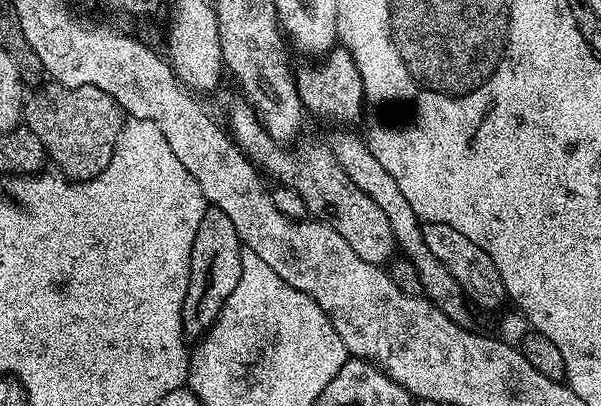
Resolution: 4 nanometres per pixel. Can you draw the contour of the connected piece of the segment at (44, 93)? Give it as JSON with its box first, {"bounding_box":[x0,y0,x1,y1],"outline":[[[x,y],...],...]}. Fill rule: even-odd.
{"bounding_box":[23,81,127,181],"outline":[[[52,81],[34,91],[37,92],[30,99],[28,96],[24,100],[23,123],[35,133],[35,137],[39,137],[39,141],[43,141],[52,166],[70,181],[93,179],[103,173],[127,118],[115,97],[91,85],[65,87]]]}

